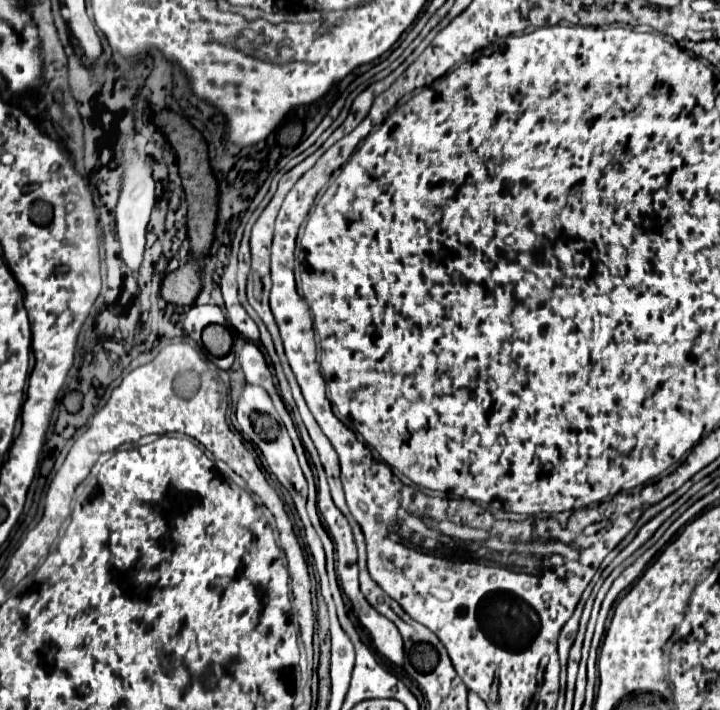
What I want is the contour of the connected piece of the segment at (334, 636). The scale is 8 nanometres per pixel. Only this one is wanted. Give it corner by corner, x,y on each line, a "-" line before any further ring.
335,605
328,606
331,615
331,687
349,687
355,651
349,637
339,625

